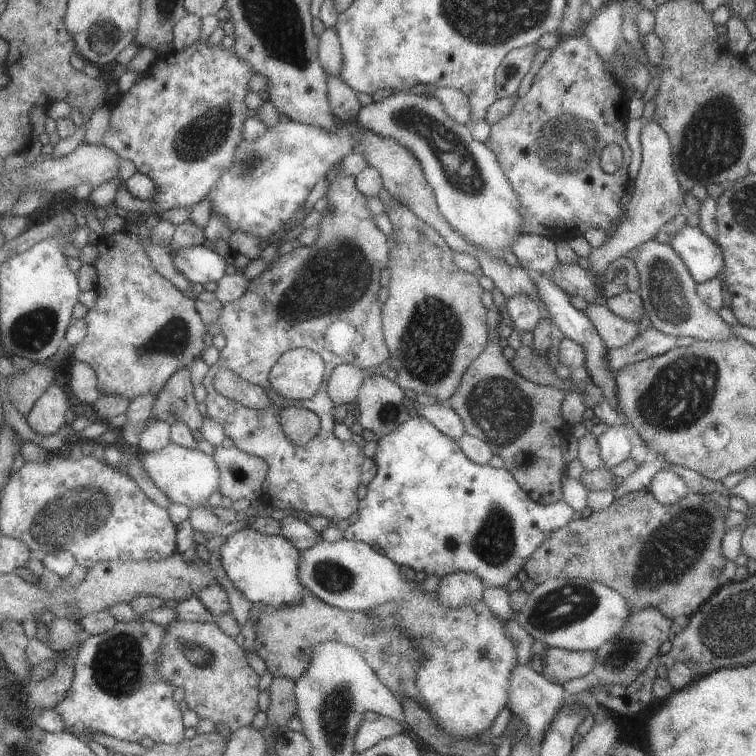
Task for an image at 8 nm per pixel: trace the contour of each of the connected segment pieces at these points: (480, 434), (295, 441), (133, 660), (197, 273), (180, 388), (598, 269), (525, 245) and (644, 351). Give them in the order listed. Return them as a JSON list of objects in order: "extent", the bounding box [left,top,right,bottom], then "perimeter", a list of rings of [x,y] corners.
[{"extent":[449,308,571,503],"perimeter":[[[490,308],[487,311],[487,326],[490,331],[487,346],[472,365],[468,366],[460,387],[449,404],[451,410],[460,416],[466,434],[486,442],[492,453],[502,458],[503,468],[512,474],[520,489],[524,490],[529,498],[538,503],[552,503],[562,497],[562,478],[567,474],[567,465],[562,456],[562,442],[569,438],[571,428],[561,416],[561,405],[567,394],[564,390],[531,382],[515,371],[511,362],[502,354],[503,348],[500,346],[501,337],[498,332],[500,321],[501,312],[498,308]]]},{"extent":[279,408,320,447],"perimeter":[[[284,408],[279,413],[281,428],[294,447],[305,447],[320,431],[320,418],[310,410]]]},{"extent":[54,620,184,745],"perimeter":[[[148,620],[118,621],[107,632],[91,635],[77,650],[75,674],[67,698],[54,710],[58,711],[68,732],[86,730],[115,737],[130,743],[150,738],[155,743],[176,745],[184,739],[183,713],[174,700],[175,688],[157,674],[157,655],[161,652],[167,630]]]},{"extent":[171,244,231,285],"perimeter":[[[204,244],[171,254],[174,267],[192,283],[205,285],[220,281],[231,269],[224,257]]]},{"extent":[152,366,203,431],"perimeter":[[[190,366],[179,369],[168,380],[155,398],[152,416],[157,421],[165,421],[170,425],[175,421],[185,422],[193,431],[200,430],[203,416],[193,394],[189,370]]]},{"extent":[583,119,686,279],"perimeter":[[[643,119],[643,128],[641,131],[642,157],[643,162],[639,174],[632,180],[634,184],[634,193],[632,198],[625,201],[626,208],[624,208],[625,215],[623,221],[620,221],[612,232],[609,238],[600,247],[594,248],[588,258],[586,258],[586,270],[583,272],[588,274],[590,279],[601,279],[605,276],[607,267],[617,260],[619,257],[624,257],[629,251],[632,251],[636,246],[647,241],[653,241],[655,235],[665,229],[666,225],[672,222],[675,216],[685,213],[685,196],[686,192],[680,187],[677,180],[677,171],[673,162],[672,146],[669,140],[669,134],[654,121],[648,122]]]},{"extent":[511,234,560,273],"perimeter":[[[523,234],[513,243],[511,251],[522,268],[527,267],[542,273],[554,271],[560,263],[554,240],[543,235]]]},{"extent":[605,326,678,374],"perimeter":[[[652,326],[627,346],[618,349],[608,349],[605,358],[609,370],[616,374],[626,366],[665,354],[673,347],[677,347],[678,337],[663,334]]]}]

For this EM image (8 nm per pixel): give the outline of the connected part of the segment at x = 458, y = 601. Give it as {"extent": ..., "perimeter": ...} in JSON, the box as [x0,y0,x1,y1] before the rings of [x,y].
{"extent":[436,571,484,607],"perimeter":[[[461,571],[442,577],[436,592],[442,605],[458,607],[481,600],[484,590],[482,578]]]}

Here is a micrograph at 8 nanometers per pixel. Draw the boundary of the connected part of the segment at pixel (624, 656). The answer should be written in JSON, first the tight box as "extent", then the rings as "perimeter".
{"extent":[563,607,672,697],"perimeter":[[[651,607],[632,613],[618,637],[608,640],[608,643],[594,651],[597,657],[594,669],[586,676],[577,677],[563,685],[565,696],[575,697],[581,691],[604,682],[629,684],[636,674],[647,668],[647,665],[658,655],[662,644],[669,640],[672,623],[672,619],[668,619],[663,613]]]}

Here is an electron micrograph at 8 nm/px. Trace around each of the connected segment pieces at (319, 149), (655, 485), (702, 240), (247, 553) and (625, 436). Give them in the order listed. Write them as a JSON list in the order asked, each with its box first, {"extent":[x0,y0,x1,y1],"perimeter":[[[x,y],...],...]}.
[{"extent":[206,119,367,242],"perimeter":[[[354,119],[338,120],[337,127],[330,133],[314,125],[290,121],[286,124],[268,127],[260,138],[243,140],[236,150],[232,167],[222,174],[206,198],[211,200],[212,212],[225,216],[233,232],[239,229],[267,242],[268,237],[287,225],[287,221],[297,209],[301,208],[319,180],[355,150],[363,138],[363,133],[367,130],[363,128]]]},{"extent":[647,468,691,504],"perimeter":[[[672,468],[660,470],[647,489],[663,504],[673,504],[691,491],[682,476]]]},{"extent":[668,226,723,283],"perimeter":[[[685,226],[679,229],[668,245],[682,258],[692,279],[698,283],[717,278],[723,270],[722,250],[706,232],[698,226]]]},{"extent":[220,527,308,608],"perimeter":[[[245,527],[228,537],[220,549],[224,575],[234,589],[254,604],[264,604],[267,608],[292,607],[301,602],[308,590],[300,583],[299,553],[292,542],[279,534],[264,535],[251,527]]]},{"extent":[598,422,637,467],"perimeter":[[[620,422],[610,427],[598,439],[600,457],[604,466],[614,467],[631,458],[631,451],[637,439],[628,427]]]}]

